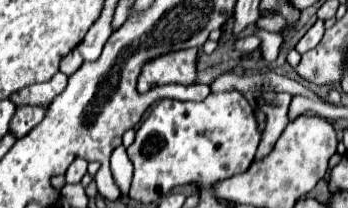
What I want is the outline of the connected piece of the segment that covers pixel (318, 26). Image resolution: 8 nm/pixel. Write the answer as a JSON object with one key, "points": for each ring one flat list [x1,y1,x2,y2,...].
{"points":[[317,19,317,21,313,23,313,27,311,27,311,29,309,29,309,31,307,31,303,37,301,37,301,41,297,43,297,47,295,47,295,49,297,49,299,53,305,53,305,51,313,49,313,47,315,47,315,45,321,41,323,33,325,33,323,21,319,21,319,19]]}

